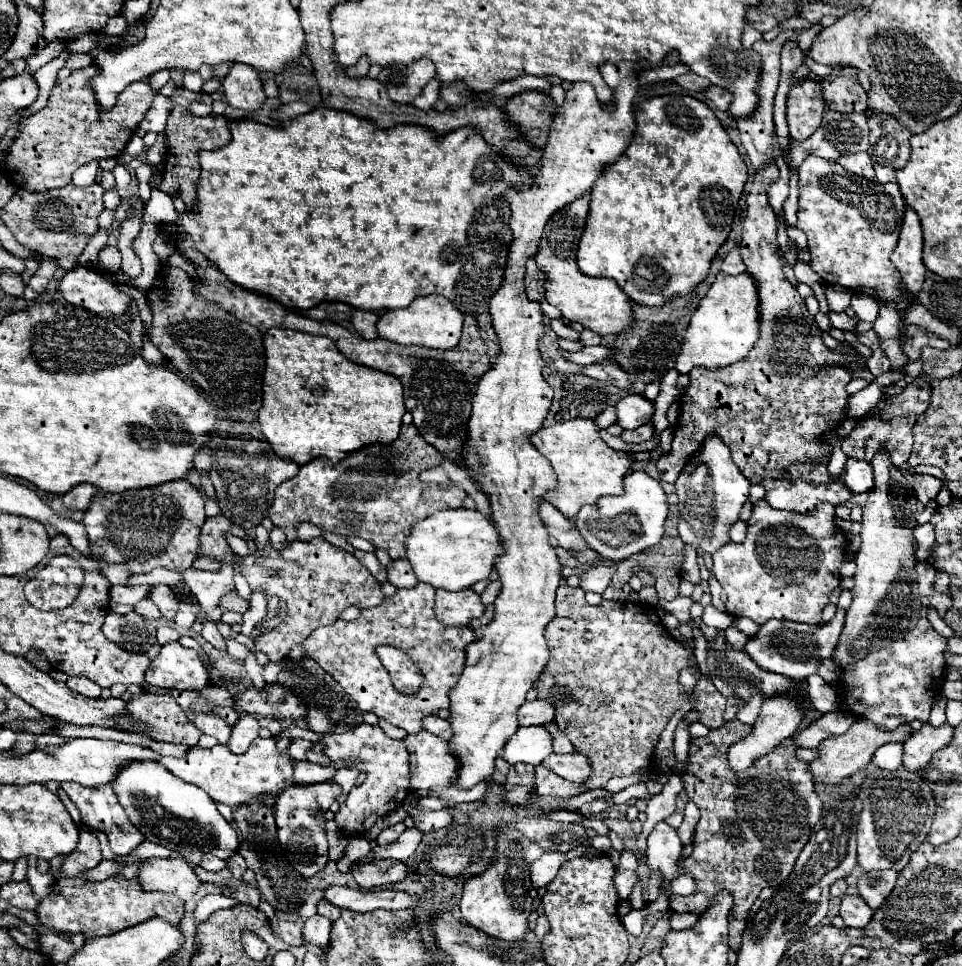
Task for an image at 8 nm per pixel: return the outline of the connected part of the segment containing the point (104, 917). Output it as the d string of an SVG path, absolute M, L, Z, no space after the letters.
M56 875L52 893L38 905L36 915L42 925L56 929L58 933L84 933L84 939L90 941L132 927L154 915L160 915L170 923L180 923L184 915L184 903L170 893L144 891L136 877L130 881L110 877L100 883L88 883L76 877L68 879L64 875Z

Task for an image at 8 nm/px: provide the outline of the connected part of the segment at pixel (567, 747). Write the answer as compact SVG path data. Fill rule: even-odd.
M544 725L550 733L552 733L552 745L554 745L554 753L572 753L574 751L574 747L572 747L572 743L568 741L568 737L558 729L558 725Z

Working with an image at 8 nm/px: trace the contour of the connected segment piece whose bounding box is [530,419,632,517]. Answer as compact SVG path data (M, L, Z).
M570 419L548 429L538 429L536 433L532 433L530 443L534 443L534 447L550 461L558 477L558 487L548 491L544 495L544 501L552 503L566 517L574 517L582 505L596 503L600 495L622 493L622 479L628 473L632 459L622 451L610 449L598 437L598 427L592 419Z

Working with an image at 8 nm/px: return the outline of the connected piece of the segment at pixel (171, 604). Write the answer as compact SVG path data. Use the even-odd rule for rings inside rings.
M152 585L148 599L160 609L160 613L166 619L174 619L174 615L178 613L178 601L174 593L168 589L168 585Z

